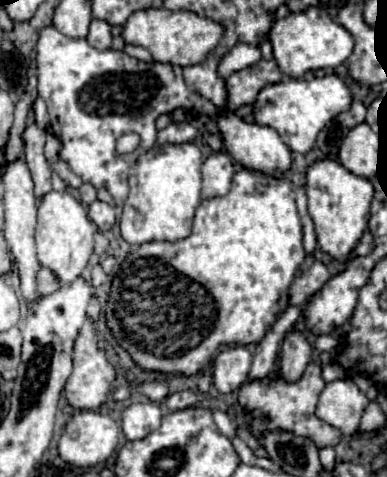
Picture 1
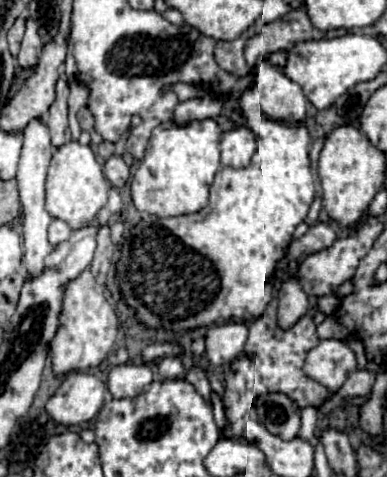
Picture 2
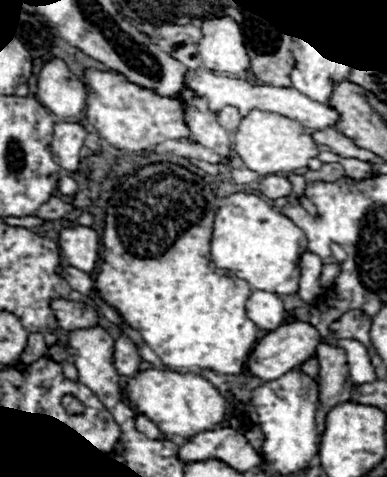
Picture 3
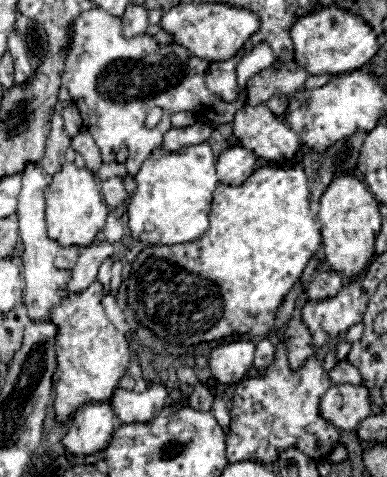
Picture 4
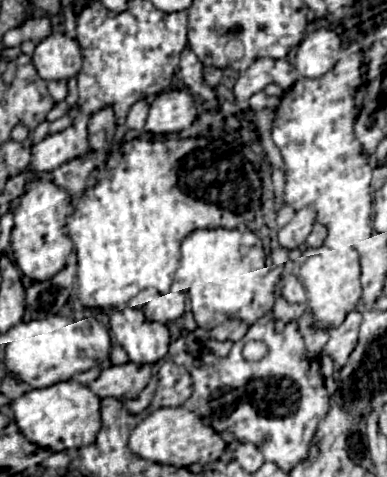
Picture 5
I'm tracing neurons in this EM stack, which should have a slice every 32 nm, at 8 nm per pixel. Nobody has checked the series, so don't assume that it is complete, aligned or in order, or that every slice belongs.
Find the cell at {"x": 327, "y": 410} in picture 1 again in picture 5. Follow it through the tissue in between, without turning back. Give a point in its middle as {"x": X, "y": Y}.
{"x": 56, "y": 57}

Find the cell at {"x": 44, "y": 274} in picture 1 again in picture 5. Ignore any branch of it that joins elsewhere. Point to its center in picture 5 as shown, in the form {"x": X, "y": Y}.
{"x": 315, "y": 239}

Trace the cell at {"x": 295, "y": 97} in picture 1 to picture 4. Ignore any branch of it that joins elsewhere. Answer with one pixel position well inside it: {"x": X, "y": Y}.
{"x": 351, "y": 103}

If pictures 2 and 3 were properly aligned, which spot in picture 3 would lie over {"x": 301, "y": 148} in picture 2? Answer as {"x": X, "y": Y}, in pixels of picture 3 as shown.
{"x": 217, "y": 363}

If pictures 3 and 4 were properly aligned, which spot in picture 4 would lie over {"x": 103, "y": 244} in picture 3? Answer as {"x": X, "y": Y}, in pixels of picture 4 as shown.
{"x": 222, "y": 340}

